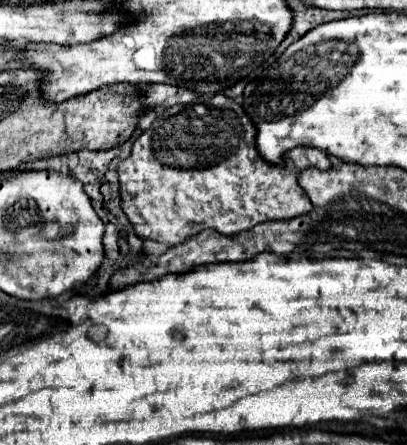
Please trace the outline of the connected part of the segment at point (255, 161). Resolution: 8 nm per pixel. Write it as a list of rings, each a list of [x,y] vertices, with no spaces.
[[[214,94],[214,96],[204,96],[200,98],[196,104],[190,104],[190,106],[164,106],[162,112],[158,112],[158,118],[154,122],[154,126],[144,132],[132,146],[132,154],[120,162],[118,166],[118,178],[120,178],[120,202],[122,202],[122,210],[124,214],[128,216],[128,220],[132,222],[134,226],[134,232],[138,238],[142,240],[156,240],[156,242],[166,242],[170,246],[176,246],[176,244],[182,244],[186,242],[190,236],[196,236],[202,228],[214,228],[216,232],[220,232],[222,236],[232,236],[232,234],[238,234],[238,232],[244,232],[244,230],[250,230],[254,228],[256,224],[260,222],[268,222],[268,220],[288,220],[288,218],[294,218],[294,216],[300,216],[302,212],[308,212],[312,210],[312,204],[306,196],[306,192],[300,188],[298,184],[298,172],[302,168],[308,168],[308,166],[314,166],[314,168],[322,168],[322,170],[328,170],[330,168],[330,160],[328,156],[322,152],[322,150],[316,150],[316,148],[308,148],[308,146],[298,146],[290,152],[284,154],[282,158],[282,164],[270,164],[266,162],[258,150],[256,150],[256,128],[252,124],[252,120],[246,116],[244,108],[240,102],[224,96],[224,94]]]

